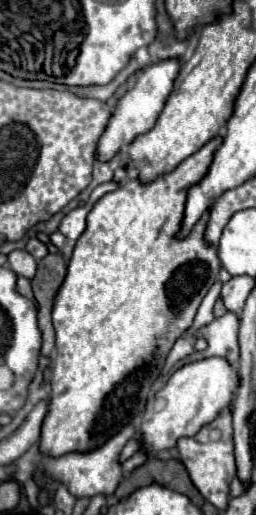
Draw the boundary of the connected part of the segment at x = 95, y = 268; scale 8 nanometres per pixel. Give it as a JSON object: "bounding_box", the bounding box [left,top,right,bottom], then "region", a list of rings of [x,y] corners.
{"bounding_box":[40,136,222,458],"region":[[[220,136],[202,146],[200,152],[188,156],[176,170],[158,176],[150,184],[140,184],[132,178],[128,184],[102,196],[88,214],[86,230],[76,242],[74,254],[68,262],[68,274],[52,308],[56,358],[50,378],[52,394],[48,398],[48,412],[42,420],[40,432],[42,454],[58,458],[70,452],[92,452],[134,418],[142,416],[148,392],[158,380],[168,352],[182,332],[192,326],[202,298],[218,278],[218,252],[202,240],[202,224],[206,224],[206,216],[186,240],[174,240],[178,220],[182,220],[182,204],[186,204],[186,188],[202,180],[218,144],[222,144]]]}

